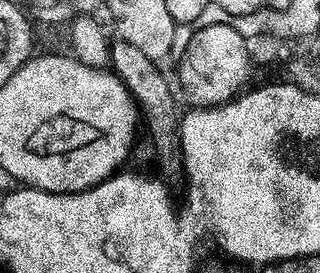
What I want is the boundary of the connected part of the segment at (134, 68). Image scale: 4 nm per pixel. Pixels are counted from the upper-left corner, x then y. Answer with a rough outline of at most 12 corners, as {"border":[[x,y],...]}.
{"border":[[111,42],[111,72],[131,91],[152,132],[165,178],[183,178],[182,109],[138,47]]}

